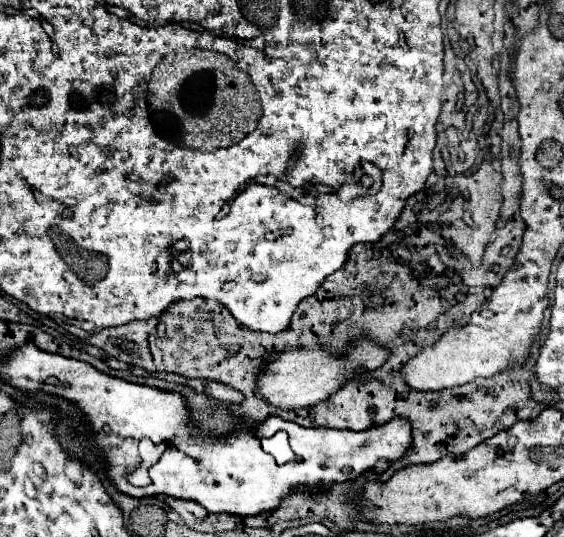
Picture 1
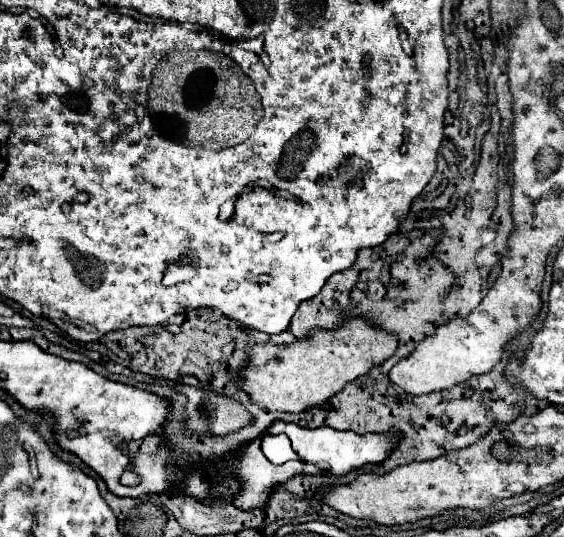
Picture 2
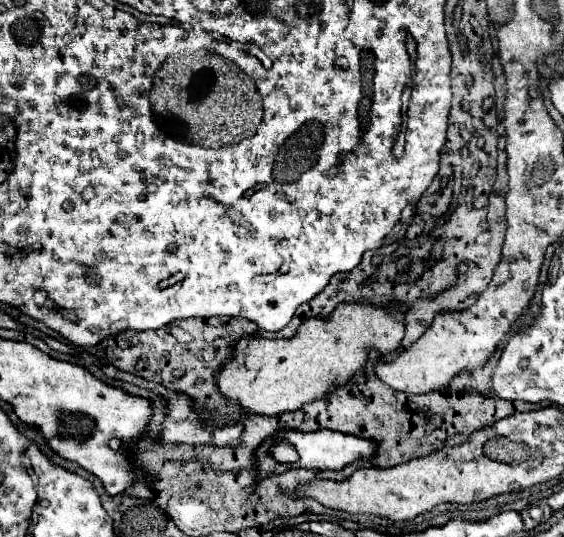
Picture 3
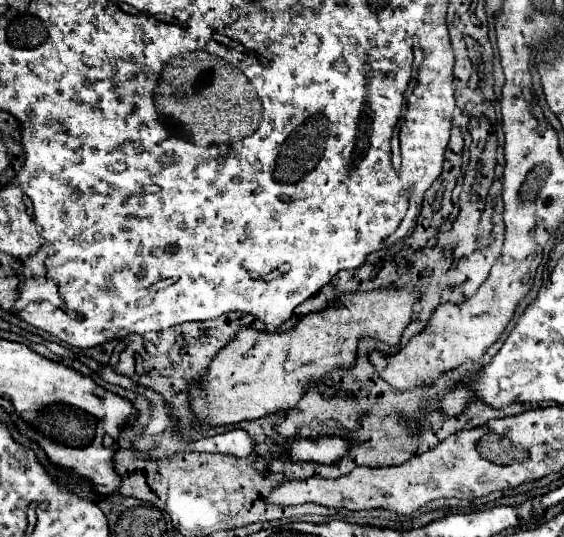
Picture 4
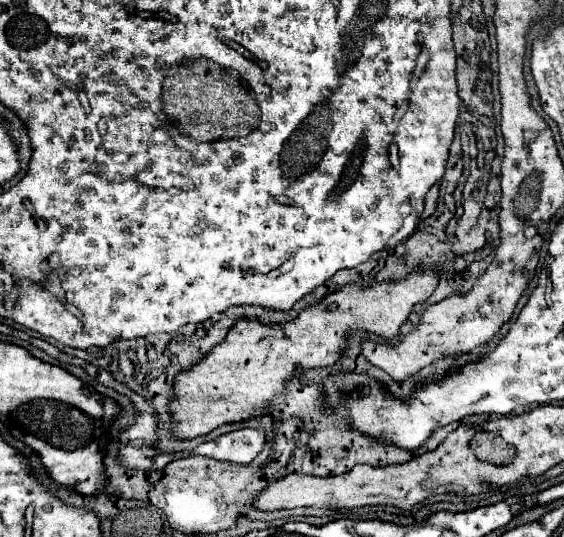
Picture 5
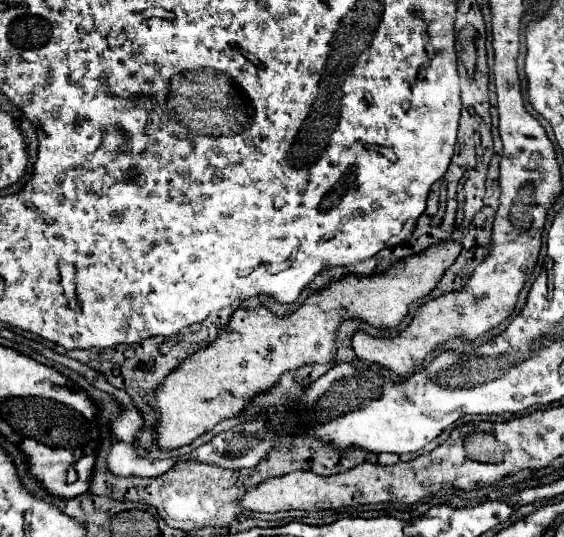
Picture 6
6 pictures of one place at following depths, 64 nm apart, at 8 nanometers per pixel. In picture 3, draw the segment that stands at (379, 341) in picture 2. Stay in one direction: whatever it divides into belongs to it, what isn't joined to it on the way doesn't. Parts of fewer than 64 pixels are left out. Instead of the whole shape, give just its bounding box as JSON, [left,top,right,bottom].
[216,304,404,414]

